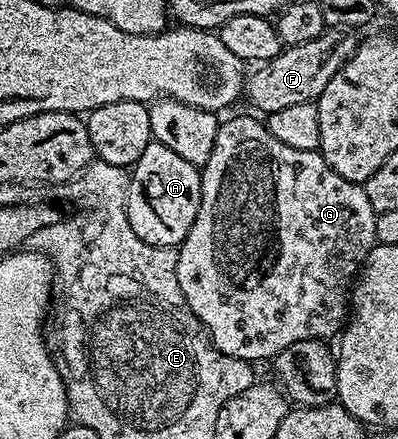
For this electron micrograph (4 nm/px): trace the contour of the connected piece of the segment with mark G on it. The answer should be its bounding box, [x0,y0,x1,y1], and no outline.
[176,117,378,364]

